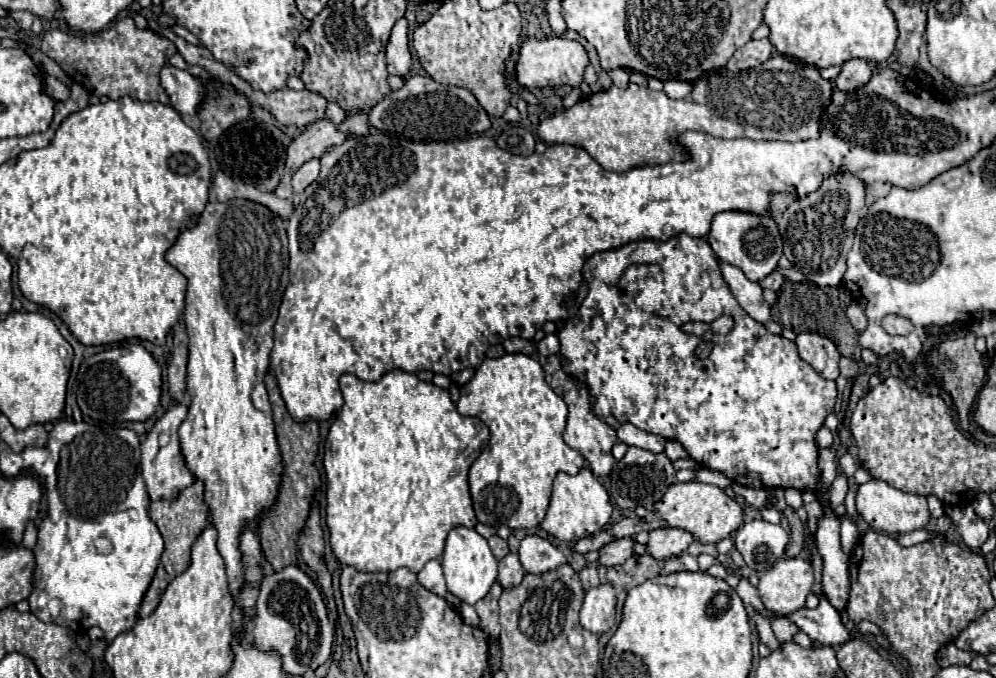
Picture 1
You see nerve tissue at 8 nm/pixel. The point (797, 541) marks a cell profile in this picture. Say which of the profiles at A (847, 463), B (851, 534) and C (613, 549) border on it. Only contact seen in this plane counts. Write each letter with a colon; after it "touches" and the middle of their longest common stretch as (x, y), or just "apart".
A: apart
B: apart
C: apart

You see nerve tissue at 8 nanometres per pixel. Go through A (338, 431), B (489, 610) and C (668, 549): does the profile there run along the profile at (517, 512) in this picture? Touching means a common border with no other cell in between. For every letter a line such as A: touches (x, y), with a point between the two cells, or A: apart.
A: touches (477, 456)
B: apart
C: apart

